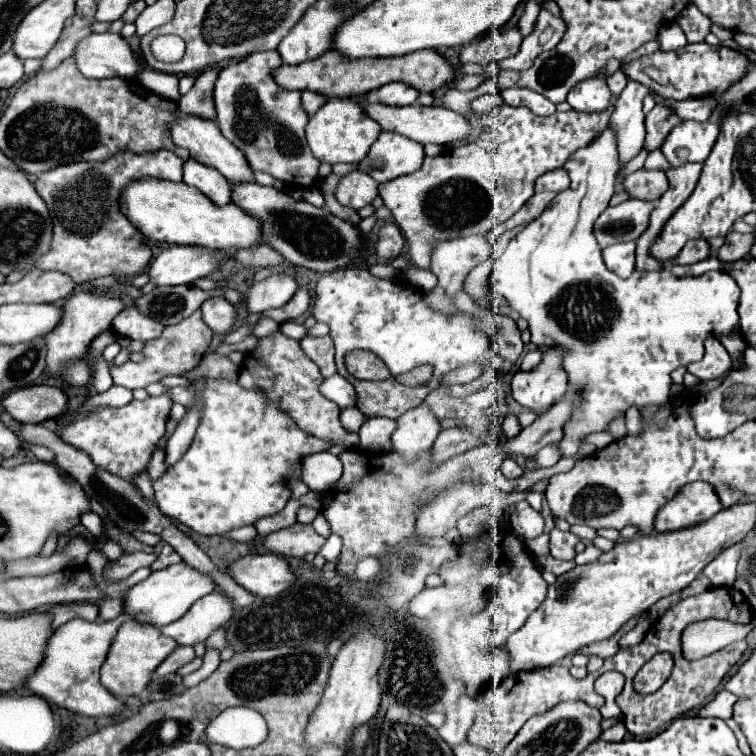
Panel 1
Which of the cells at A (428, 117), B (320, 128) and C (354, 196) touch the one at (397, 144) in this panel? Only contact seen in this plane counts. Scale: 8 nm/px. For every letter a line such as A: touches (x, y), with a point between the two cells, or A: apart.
A: touches (403, 135)
B: touches (369, 150)
C: touches (368, 175)

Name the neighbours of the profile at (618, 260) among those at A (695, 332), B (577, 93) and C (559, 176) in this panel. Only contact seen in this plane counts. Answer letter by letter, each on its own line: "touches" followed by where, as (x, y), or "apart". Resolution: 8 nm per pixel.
A: touches (613, 271)
B: apart
C: apart

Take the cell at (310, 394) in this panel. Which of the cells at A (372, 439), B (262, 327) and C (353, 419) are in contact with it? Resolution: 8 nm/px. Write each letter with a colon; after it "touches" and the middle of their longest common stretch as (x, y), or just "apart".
A: touches (359, 440)
B: touches (268, 335)
C: touches (342, 425)

